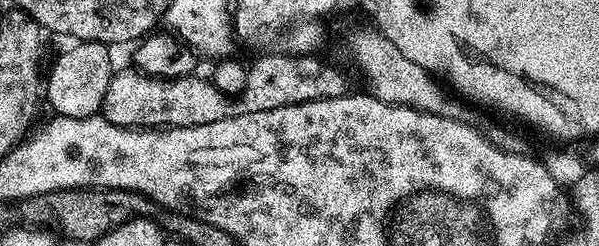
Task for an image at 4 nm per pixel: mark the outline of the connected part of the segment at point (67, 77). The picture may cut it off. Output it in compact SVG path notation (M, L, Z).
M75 41L72 44L72 49L67 49L63 54L60 55L59 58L56 59L55 62L51 65L51 70L46 70L45 73L45 101L51 104L51 113L61 116L61 117L94 117L96 114L100 112L103 108L103 100L105 99L105 91L109 91L109 83L111 82L111 78L113 76L113 68L111 69L111 53L112 51L106 44L95 41Z

